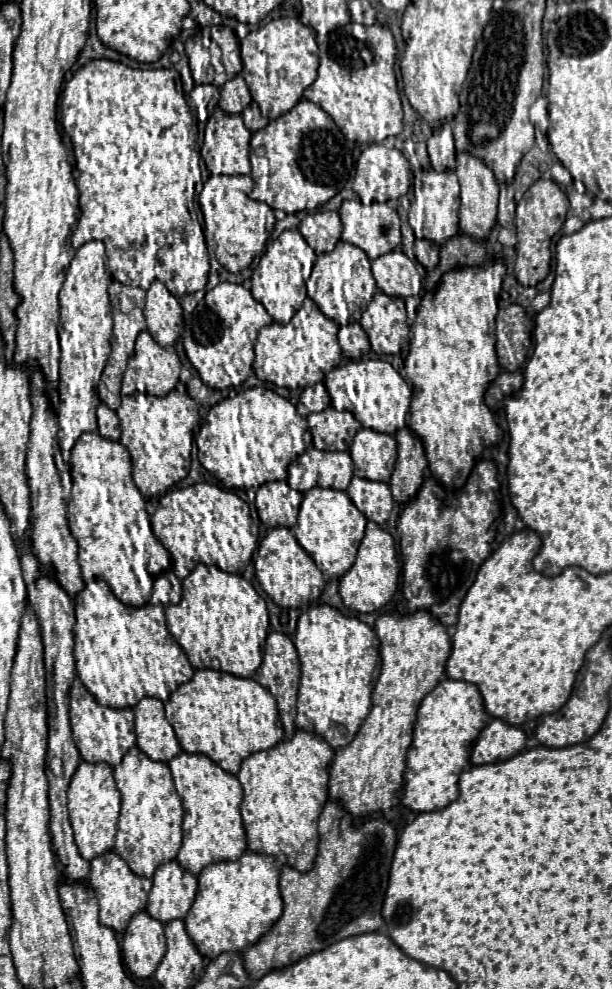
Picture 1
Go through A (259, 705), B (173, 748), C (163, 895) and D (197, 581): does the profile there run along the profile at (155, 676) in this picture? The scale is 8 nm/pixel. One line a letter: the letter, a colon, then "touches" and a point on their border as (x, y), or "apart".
A: touches (180, 686)
B: touches (149, 696)
C: apart
D: touches (177, 641)

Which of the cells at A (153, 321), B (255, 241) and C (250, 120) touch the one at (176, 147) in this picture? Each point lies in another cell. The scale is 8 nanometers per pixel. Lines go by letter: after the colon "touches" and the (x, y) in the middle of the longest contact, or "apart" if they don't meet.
A: touches (165, 286)
B: touches (204, 237)
C: apart

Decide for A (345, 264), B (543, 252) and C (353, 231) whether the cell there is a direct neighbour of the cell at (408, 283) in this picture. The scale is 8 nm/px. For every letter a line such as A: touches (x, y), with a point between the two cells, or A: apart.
A: touches (373, 276)
B: apart
C: touches (385, 253)

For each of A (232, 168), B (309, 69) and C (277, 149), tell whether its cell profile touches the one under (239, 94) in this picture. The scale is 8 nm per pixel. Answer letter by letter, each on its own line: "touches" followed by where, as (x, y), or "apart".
A: touches (228, 112)
B: touches (247, 86)
C: apart

